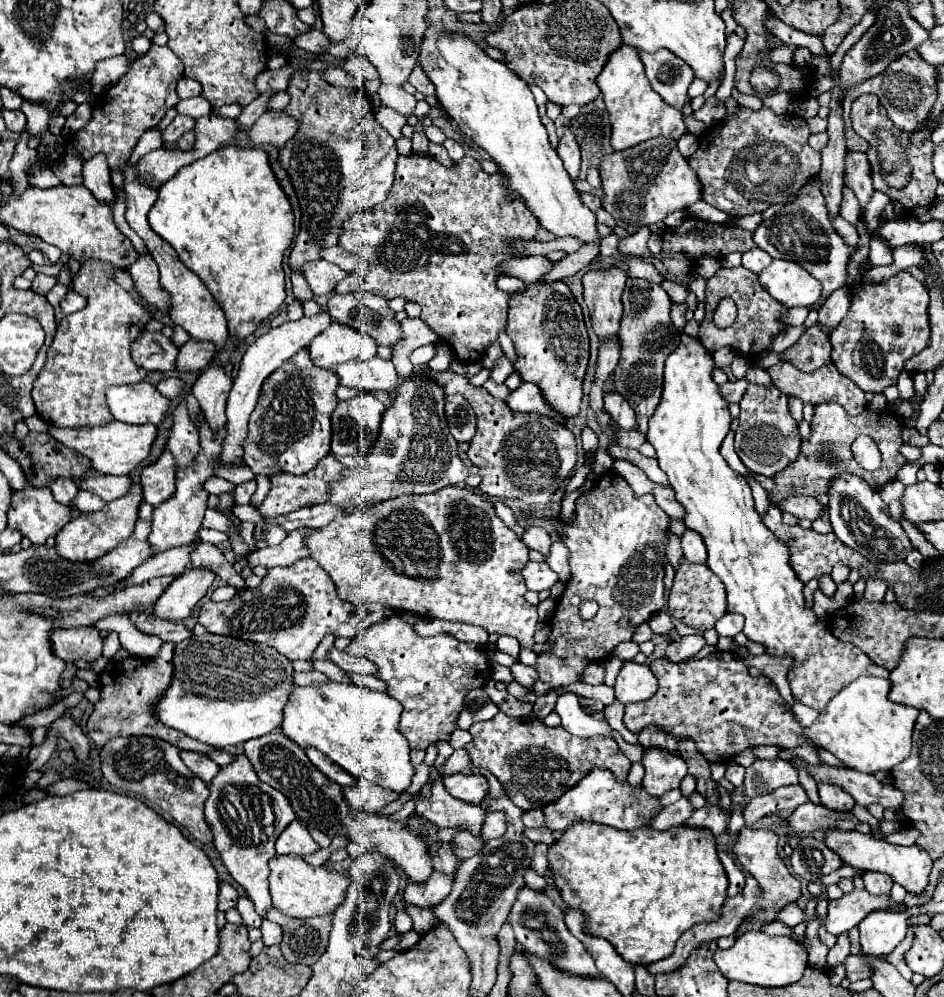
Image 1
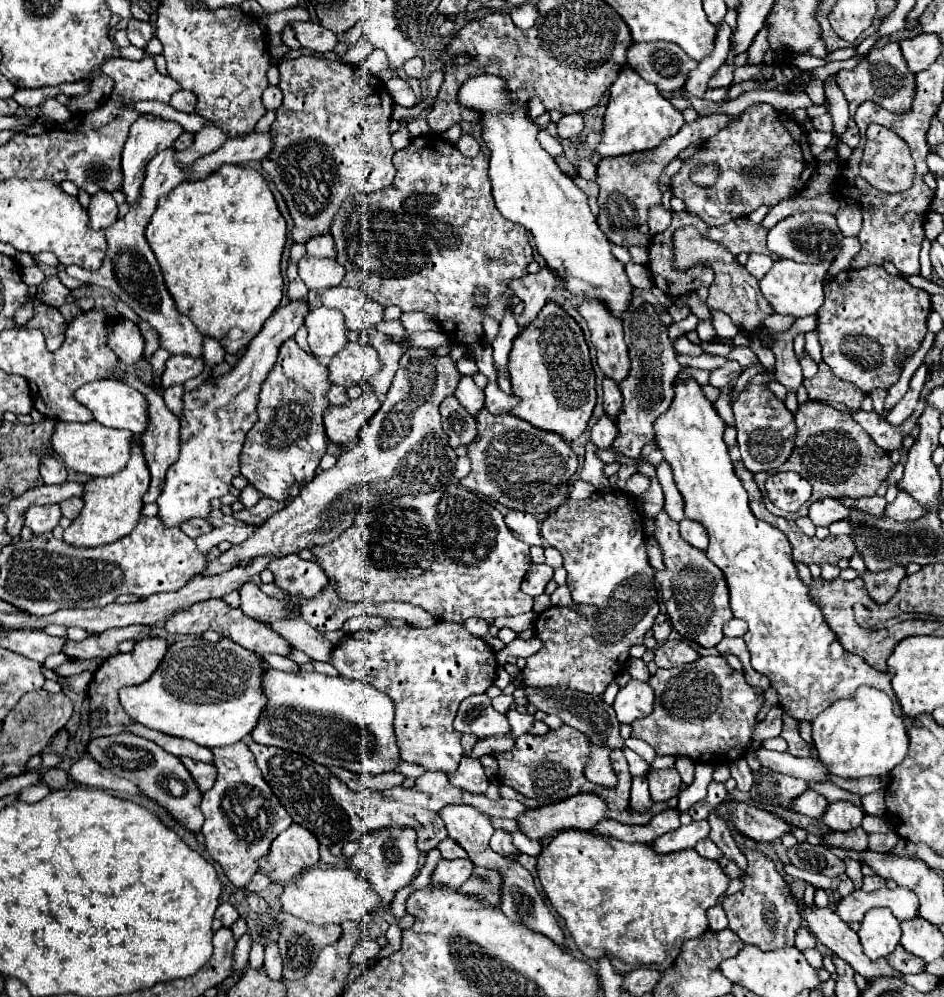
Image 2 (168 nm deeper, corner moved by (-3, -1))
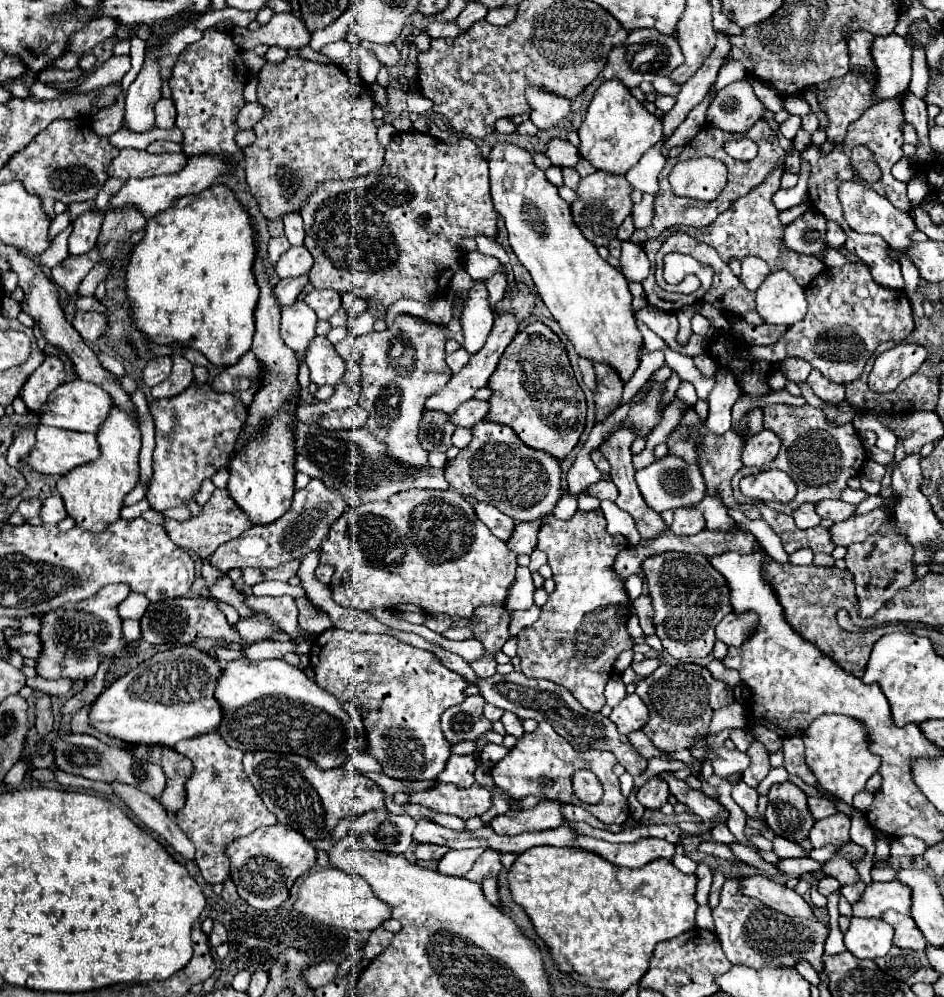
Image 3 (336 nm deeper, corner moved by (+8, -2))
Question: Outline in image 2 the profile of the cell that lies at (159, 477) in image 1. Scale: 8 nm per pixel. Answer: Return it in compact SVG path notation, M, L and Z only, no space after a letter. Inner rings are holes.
M120 373L118 379L120 379L122 383L126 383L128 387L134 387L134 389L138 389L140 393L144 393L144 399L148 401L148 429L142 433L142 445L144 445L144 457L146 457L146 463L148 463L152 481L150 481L148 493L144 493L144 497L142 497L142 501L144 501L144 503L152 503L152 501L156 501L156 497L160 495L160 489L162 489L162 485L164 485L164 477L166 477L168 467L170 467L170 465L176 461L176 457L178 457L178 449L180 449L180 421L178 421L178 417L164 405L164 399L158 395L158 391L154 391L154 387L146 385L140 377L136 377L134 373Z

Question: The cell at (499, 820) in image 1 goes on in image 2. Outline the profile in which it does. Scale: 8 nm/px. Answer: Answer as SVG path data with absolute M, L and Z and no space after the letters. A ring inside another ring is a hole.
M496 829L496 831L494 831L494 835L492 835L492 839L490 839L490 847L492 847L496 853L504 855L504 857L510 857L510 855L518 855L518 853L520 853L520 851L512 845L512 837L510 837L506 831L502 831L502 829Z

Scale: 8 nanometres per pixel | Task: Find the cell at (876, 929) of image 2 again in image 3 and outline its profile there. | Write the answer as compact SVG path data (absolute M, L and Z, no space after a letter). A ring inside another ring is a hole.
M853 918L845 932L845 946L857 958L881 958L889 952L893 928L881 918Z

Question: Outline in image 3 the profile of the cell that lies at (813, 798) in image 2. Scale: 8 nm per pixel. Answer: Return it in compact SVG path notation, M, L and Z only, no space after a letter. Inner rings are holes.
M807 798L807 806L809 806L809 812L815 820L821 820L821 818L827 818L831 816L833 812L837 812L835 804L829 800L829 798Z

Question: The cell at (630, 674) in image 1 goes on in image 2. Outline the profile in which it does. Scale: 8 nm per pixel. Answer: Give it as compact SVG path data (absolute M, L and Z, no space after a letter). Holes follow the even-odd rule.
M630 679L624 689L618 691L614 701L614 711L620 723L632 723L652 713L654 705L654 691L648 683Z

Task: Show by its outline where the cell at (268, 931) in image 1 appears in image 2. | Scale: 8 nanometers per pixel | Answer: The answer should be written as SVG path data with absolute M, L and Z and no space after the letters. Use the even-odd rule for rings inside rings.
M268 943L264 967L266 967L266 975L270 979L276 979L276 981L282 979L282 957L278 953L278 945L276 943Z

